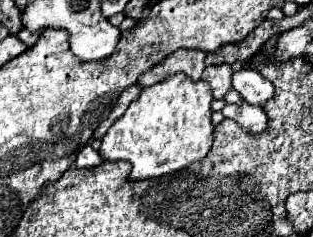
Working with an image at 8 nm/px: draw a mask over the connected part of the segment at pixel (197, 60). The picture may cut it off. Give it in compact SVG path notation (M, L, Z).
M177 49L177 51L173 51L173 55L165 57L157 67L143 73L141 79L137 79L137 85L139 87L151 87L151 85L167 79L169 75L175 75L175 73L185 73L191 79L201 79L201 73L205 67L209 67L209 65L205 65L205 53L203 51Z

